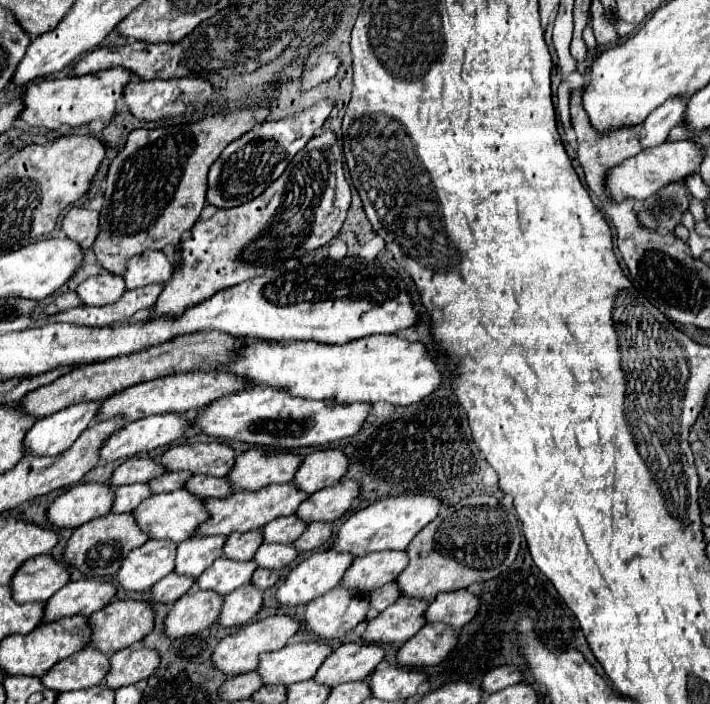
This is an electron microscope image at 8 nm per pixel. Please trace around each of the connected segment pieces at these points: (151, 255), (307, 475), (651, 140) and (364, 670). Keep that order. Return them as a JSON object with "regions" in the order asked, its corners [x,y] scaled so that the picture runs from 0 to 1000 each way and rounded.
{"regions":[[[[207,355],[196,364],[187,364],[179,372],[179,386],[173,389],[179,412],[207,406],[207,403],[227,403],[241,398],[246,375],[238,372],[230,355]]],[[[477,636],[449,639],[427,651],[410,685],[421,696],[441,702],[452,693],[475,688],[486,670],[489,670],[489,651]]],[[[965,139],[939,142],[939,148],[931,148],[911,165],[911,170],[906,173],[903,193],[900,193],[906,210],[920,210],[939,199],[942,185],[954,179],[956,170],[962,170],[962,148],[968,148]]],[[[480,915],[466,932],[461,932],[441,966],[463,977],[483,969],[514,966],[517,957],[523,957],[523,952],[539,938],[539,929],[539,920],[531,915]]]]}

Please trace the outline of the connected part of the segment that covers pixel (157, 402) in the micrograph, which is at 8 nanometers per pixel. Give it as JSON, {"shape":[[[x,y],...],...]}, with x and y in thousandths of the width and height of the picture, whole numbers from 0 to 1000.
{"shape":[[[261,528],[261,531],[241,531],[230,534],[213,543],[199,543],[185,551],[176,551],[173,557],[162,557],[162,563],[154,563],[139,571],[137,582],[137,599],[154,597],[154,594],[170,594],[176,599],[196,597],[215,588],[235,588],[235,585],[275,585],[292,577],[297,568],[306,568],[311,563],[320,563],[325,557],[334,557],[345,551],[345,543],[331,537],[328,531],[292,531],[292,528]]]}

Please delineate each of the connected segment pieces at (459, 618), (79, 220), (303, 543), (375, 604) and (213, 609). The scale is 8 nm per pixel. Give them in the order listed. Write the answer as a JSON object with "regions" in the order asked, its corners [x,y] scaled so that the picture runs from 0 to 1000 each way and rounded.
{"regions":[[[[641,838],[618,844],[601,864],[601,884],[621,884],[641,895],[649,895],[675,866],[675,849],[661,838]]],[[[100,295],[89,310],[89,330],[94,332],[94,338],[111,344],[120,355],[125,355],[139,330],[139,301]]],[[[444,741],[444,744],[435,744],[432,753],[421,761],[418,770],[413,770],[413,778],[418,784],[438,784],[449,776],[455,776],[461,767],[466,764],[466,744],[452,744],[452,741]]],[[[551,827],[551,830],[542,830],[542,832],[531,835],[531,838],[525,838],[523,844],[517,844],[517,852],[520,852],[523,864],[528,864],[531,869],[537,869],[545,861],[551,861],[562,847],[565,847],[562,835],[556,832],[556,827]]],[[[275,835],[266,838],[241,861],[238,872],[232,875],[230,884],[232,903],[246,909],[294,892],[308,875],[311,858],[314,858],[314,847],[303,841],[286,841]]]]}

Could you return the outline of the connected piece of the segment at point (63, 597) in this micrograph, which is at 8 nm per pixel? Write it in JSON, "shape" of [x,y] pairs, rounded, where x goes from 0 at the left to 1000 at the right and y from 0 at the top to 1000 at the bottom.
{"shape":[[[111,824],[92,830],[72,852],[63,855],[61,884],[77,884],[92,875],[125,875],[139,864],[151,861],[151,855],[162,847],[165,835],[154,827],[137,824]]]}

